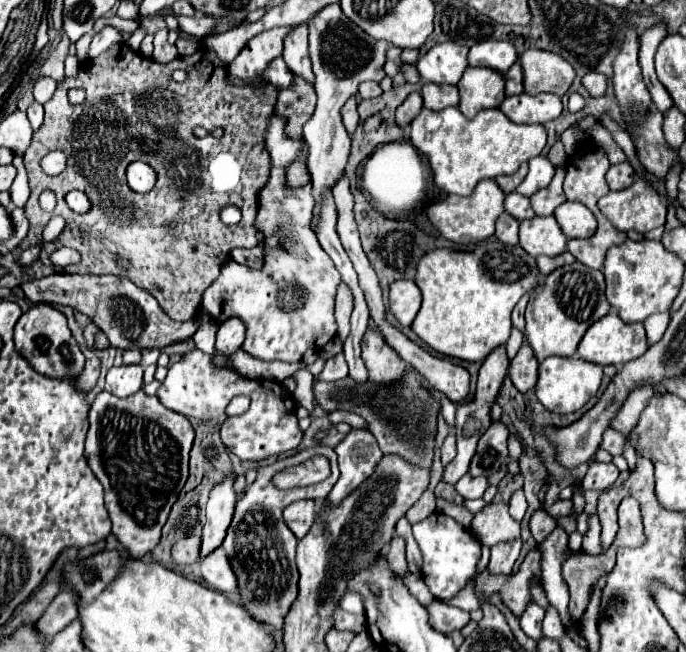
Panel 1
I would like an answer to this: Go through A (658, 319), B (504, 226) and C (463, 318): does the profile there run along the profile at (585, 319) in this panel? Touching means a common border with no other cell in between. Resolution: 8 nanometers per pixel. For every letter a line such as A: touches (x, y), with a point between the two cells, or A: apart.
A: apart
B: apart
C: touches (535, 286)

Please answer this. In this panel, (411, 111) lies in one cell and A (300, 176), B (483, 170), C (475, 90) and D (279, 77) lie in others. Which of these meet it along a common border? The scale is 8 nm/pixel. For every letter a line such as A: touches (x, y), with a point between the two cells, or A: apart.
A: apart
B: touches (414, 117)
C: apart
D: apart

